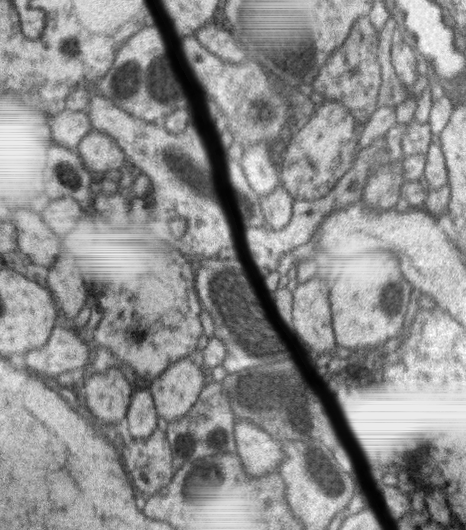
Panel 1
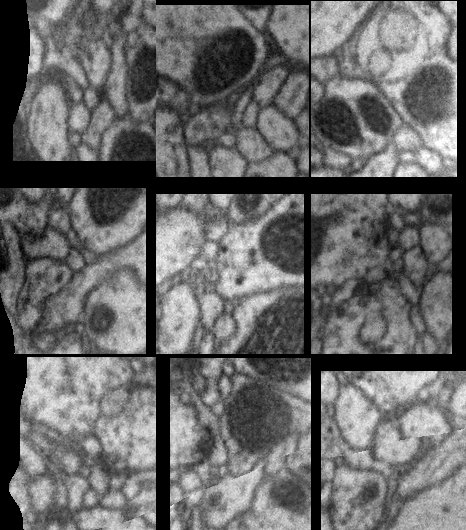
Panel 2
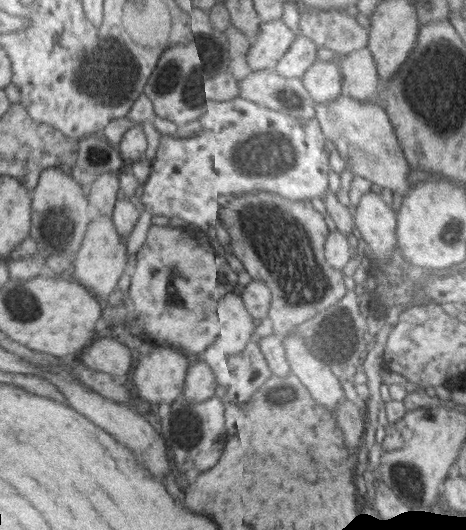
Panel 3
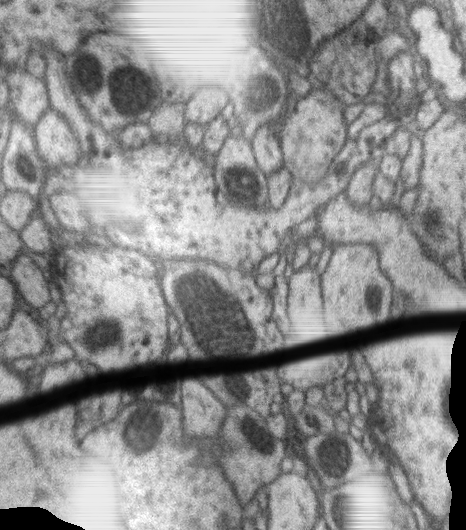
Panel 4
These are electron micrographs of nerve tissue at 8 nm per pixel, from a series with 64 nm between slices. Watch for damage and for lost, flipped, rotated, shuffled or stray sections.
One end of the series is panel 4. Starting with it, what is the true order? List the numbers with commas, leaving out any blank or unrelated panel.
4, 1, 2, 3

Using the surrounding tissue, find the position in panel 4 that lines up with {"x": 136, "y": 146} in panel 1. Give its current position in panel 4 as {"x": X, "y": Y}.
{"x": 91, "y": 145}

